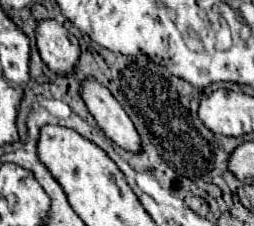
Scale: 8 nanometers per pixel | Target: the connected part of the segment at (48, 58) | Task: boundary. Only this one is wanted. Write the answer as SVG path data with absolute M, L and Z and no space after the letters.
M41 19L35 27L37 49L47 67L55 73L67 75L79 59L77 39L55 19Z

